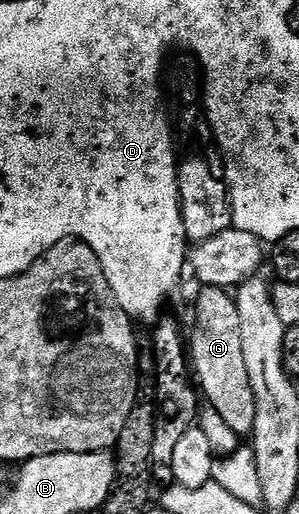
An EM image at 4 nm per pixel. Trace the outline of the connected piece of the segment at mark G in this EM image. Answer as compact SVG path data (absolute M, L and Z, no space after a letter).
M205 285L199 290L201 293L196 297L196 330L193 331L192 337L190 333L190 365L194 370L194 381L198 386L199 392L202 394L203 400L206 402L207 408L213 413L217 413L222 419L222 423L226 423L228 433L247 438L251 434L254 427L254 391L250 387L250 375L246 375L246 358L242 355L242 327L238 324L238 307L236 306L236 298L229 290L219 289L217 285Z

